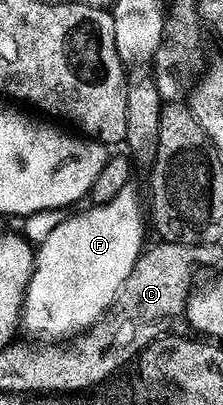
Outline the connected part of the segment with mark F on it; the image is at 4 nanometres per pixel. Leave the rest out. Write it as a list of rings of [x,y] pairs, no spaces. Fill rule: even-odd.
[[[132,183],[123,186],[123,190],[119,190],[119,194],[115,194],[115,198],[111,198],[111,202],[106,204],[93,204],[89,206],[86,212],[77,212],[74,216],[69,216],[66,220],[61,220],[49,233],[45,236],[45,241],[42,242],[41,248],[36,249],[35,259],[33,262],[33,273],[29,279],[29,284],[25,288],[25,300],[21,304],[21,323],[20,327],[23,332],[26,332],[28,339],[33,342],[69,342],[74,336],[80,332],[84,332],[100,320],[102,316],[108,312],[109,307],[112,306],[114,298],[119,294],[119,290],[123,286],[123,282],[127,282],[127,278],[131,274],[131,270],[135,266],[137,259],[141,257],[143,249],[146,247],[145,241],[145,222],[147,226],[147,216],[141,213],[141,196],[135,190],[136,187]]]

